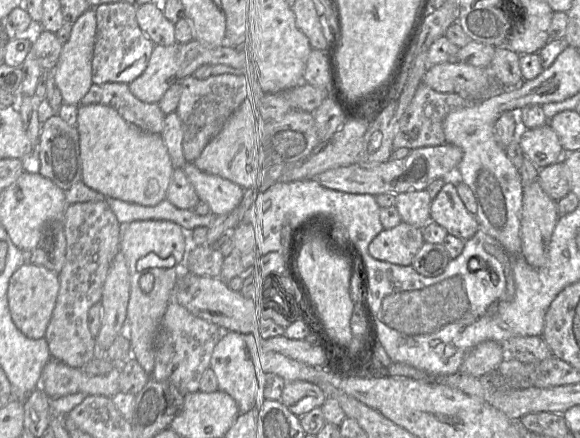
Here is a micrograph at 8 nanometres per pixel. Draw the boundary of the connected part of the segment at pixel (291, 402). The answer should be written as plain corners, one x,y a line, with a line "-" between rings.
305,380
288,381
280,401
295,415
302,416
315,407
322,406
326,394
322,389

